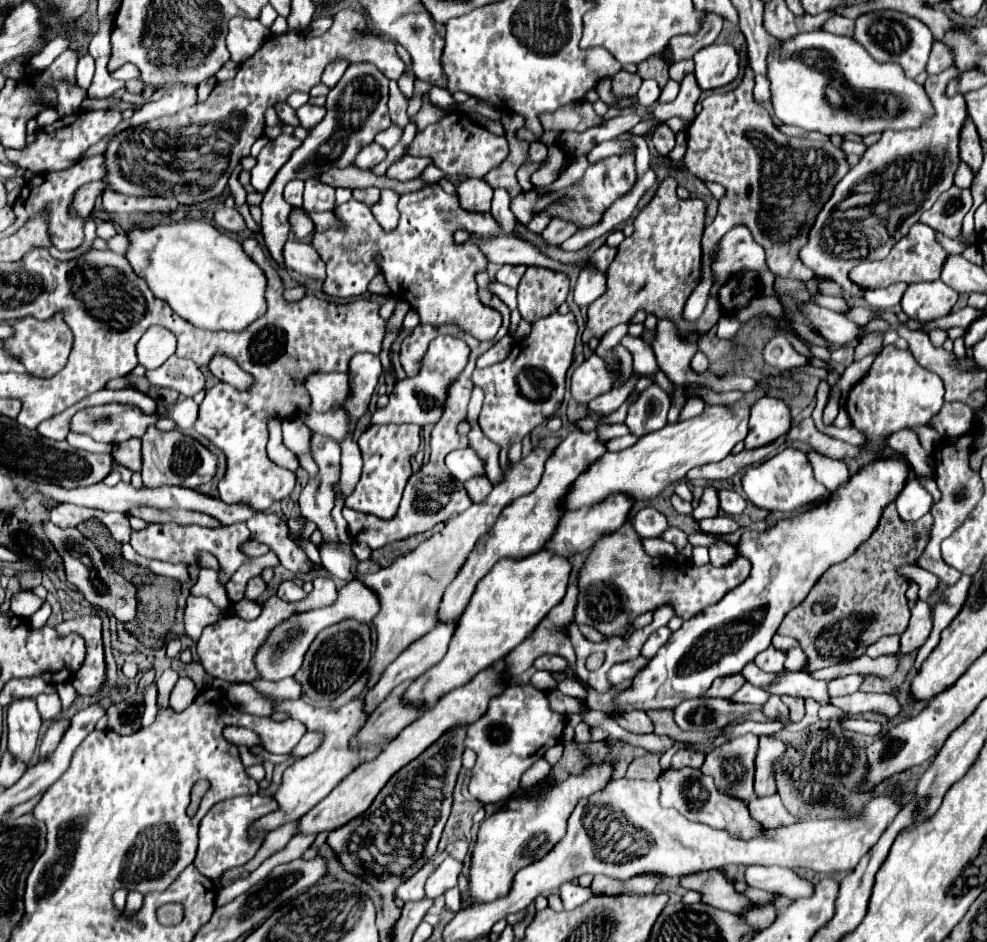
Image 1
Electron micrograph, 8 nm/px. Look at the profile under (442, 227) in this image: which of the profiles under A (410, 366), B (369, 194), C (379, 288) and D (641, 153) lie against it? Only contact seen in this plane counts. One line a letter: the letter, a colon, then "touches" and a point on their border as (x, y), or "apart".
A: touches (443, 324)
B: touches (362, 202)
C: touches (384, 280)
D: apart

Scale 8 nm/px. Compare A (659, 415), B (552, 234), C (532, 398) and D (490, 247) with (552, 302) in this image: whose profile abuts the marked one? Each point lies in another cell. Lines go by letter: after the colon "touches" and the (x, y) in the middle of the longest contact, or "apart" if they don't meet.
A: apart
B: apart
C: touches (544, 316)
D: touches (546, 268)

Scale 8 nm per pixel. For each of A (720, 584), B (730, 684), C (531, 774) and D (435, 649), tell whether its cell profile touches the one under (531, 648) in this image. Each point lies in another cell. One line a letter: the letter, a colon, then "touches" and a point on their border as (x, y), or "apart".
A: touches (577, 599)
B: apart
C: apart
D: apart

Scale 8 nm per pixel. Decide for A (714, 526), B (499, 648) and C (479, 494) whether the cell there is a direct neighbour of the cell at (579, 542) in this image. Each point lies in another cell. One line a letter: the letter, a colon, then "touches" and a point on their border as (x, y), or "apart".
A: apart
B: touches (556, 553)
C: apart

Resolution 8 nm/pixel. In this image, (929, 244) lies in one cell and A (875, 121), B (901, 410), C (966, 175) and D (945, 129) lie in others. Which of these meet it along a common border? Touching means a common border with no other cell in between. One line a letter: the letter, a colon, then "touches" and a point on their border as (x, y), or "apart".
A: apart
B: apart
C: apart
D: touches (888, 253)

